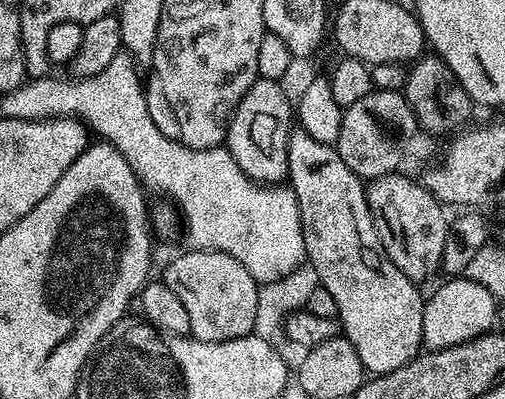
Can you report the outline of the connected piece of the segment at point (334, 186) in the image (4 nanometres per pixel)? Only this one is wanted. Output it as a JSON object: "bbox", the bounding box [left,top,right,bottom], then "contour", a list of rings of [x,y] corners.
{"bbox":[288,127,424,375],"contour":[[[301,127],[291,128],[290,138],[288,139],[288,187],[296,195],[296,203],[300,207],[300,223],[302,224],[302,234],[304,235],[304,247],[306,248],[305,260],[310,261],[310,265],[314,268],[314,273],[318,276],[317,284],[321,288],[328,291],[328,295],[332,295],[332,299],[336,299],[336,318],[341,332],[352,343],[352,347],[356,347],[356,355],[360,355],[360,363],[363,370],[367,374],[377,375],[380,373],[391,373],[400,367],[404,367],[418,356],[423,348],[422,343],[422,306],[424,304],[424,293],[421,293],[419,286],[408,279],[408,275],[404,275],[404,271],[400,271],[388,259],[388,255],[382,250],[380,243],[380,235],[376,235],[376,223],[372,223],[372,213],[368,211],[368,203],[366,199],[366,185],[362,178],[358,177],[349,169],[348,164],[338,154],[334,145],[325,145],[316,139],[312,139],[312,135],[308,135]]]}

